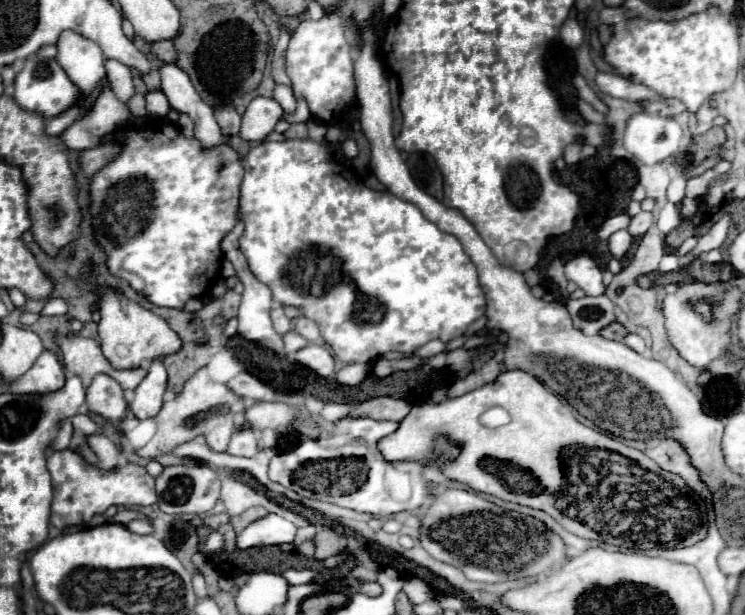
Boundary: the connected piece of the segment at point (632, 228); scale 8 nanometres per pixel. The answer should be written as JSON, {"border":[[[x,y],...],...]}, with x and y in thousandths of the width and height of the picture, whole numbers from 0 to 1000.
{"border":[[[859,345],[859,348],[854,348],[854,351],[848,354],[848,361],[846,361],[846,367],[843,367],[843,377],[846,377],[848,384],[864,384],[864,380],[870,377],[875,358],[878,358],[875,345]]]}

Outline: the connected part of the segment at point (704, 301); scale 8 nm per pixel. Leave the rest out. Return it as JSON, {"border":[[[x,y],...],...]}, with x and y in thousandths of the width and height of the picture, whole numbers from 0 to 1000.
{"border":[[[940,485],[929,494],[932,507],[940,507],[940,514],[945,514],[945,520],[956,520],[956,501],[958,494],[950,488],[950,485]]]}

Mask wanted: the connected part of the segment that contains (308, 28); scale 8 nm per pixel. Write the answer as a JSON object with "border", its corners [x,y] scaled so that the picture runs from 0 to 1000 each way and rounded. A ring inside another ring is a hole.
{"border":[[[456,20],[435,23],[432,33],[405,33],[392,52],[384,81],[384,120],[392,130],[397,156],[408,156],[419,189],[440,202],[478,156],[470,72],[464,65],[464,33]]]}

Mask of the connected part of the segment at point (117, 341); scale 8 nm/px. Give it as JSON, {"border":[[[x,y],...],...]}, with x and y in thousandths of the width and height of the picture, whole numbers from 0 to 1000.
{"border":[[[145,468],[134,475],[134,514],[137,520],[132,527],[132,546],[137,556],[137,572],[145,579],[145,589],[153,598],[191,598],[204,585],[244,569],[244,553],[215,514]]]}

